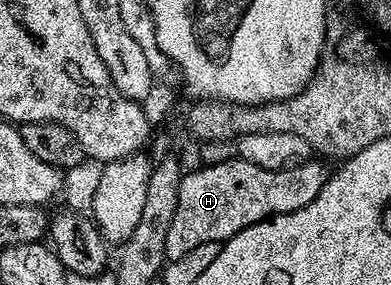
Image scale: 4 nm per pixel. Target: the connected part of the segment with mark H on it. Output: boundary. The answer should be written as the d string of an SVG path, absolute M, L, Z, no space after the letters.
M239 158L231 159L196 168L193 172L185 171L181 175L178 210L174 210L174 222L170 222L170 231L166 233L168 260L190 254L190 250L194 250L194 246L202 246L202 242L221 245L231 236L238 235L243 228L272 216L302 210L302 206L318 198L318 190L326 186L330 175L330 168L320 158L309 158L282 170L262 170L262 166L254 166Z

